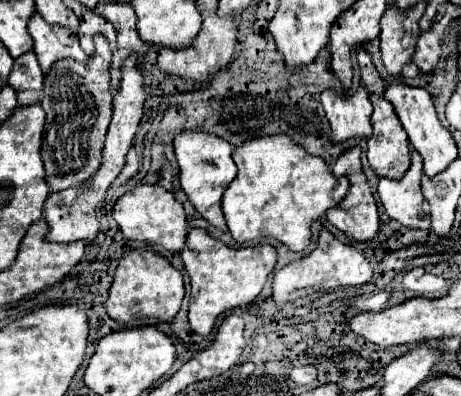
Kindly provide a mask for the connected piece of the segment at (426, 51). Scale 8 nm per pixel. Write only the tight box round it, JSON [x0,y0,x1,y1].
[412,29,440,73]

